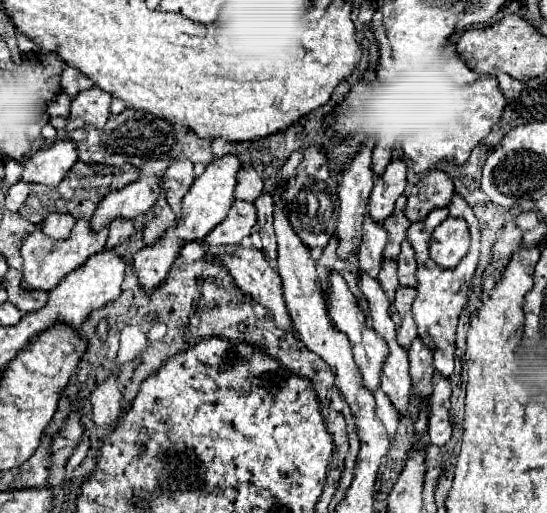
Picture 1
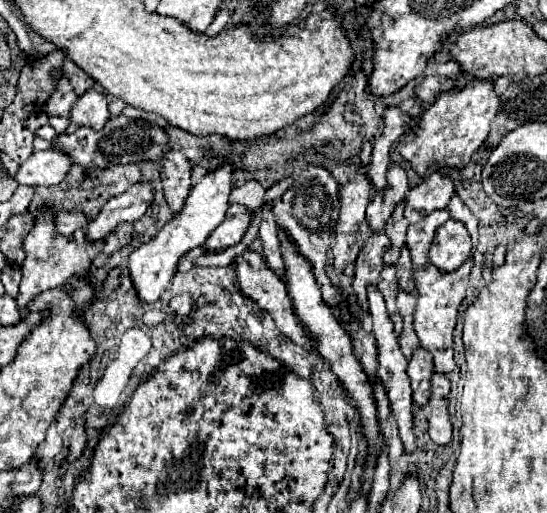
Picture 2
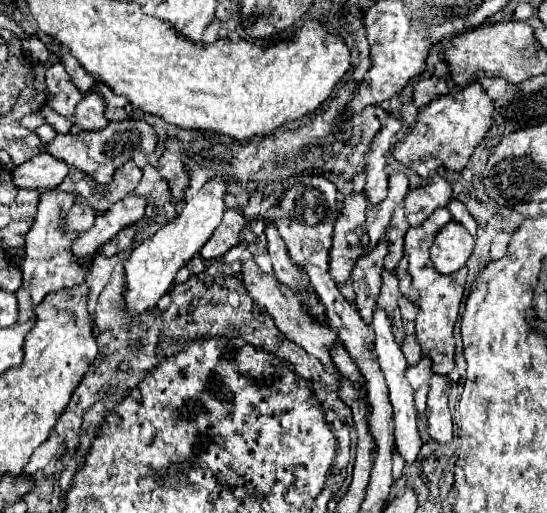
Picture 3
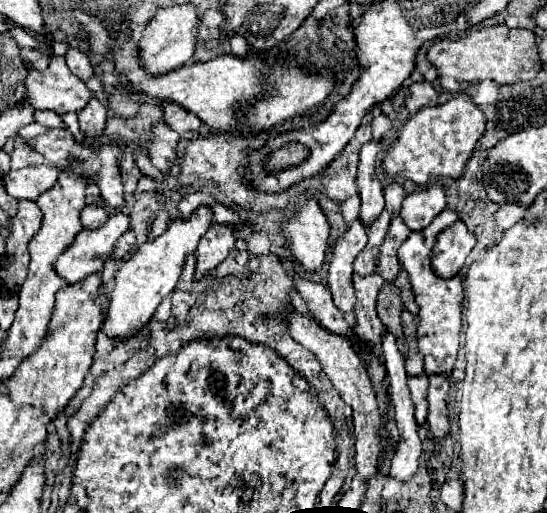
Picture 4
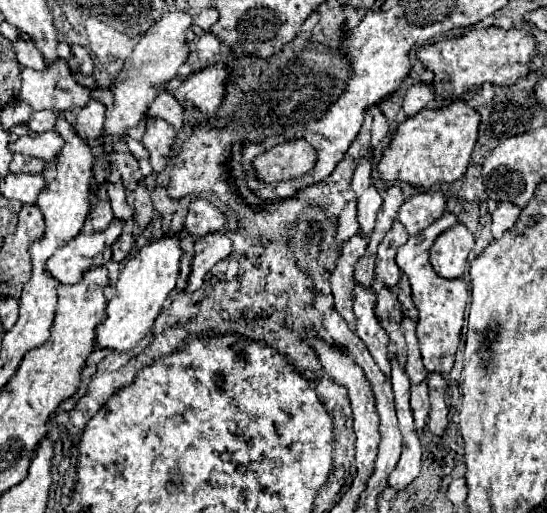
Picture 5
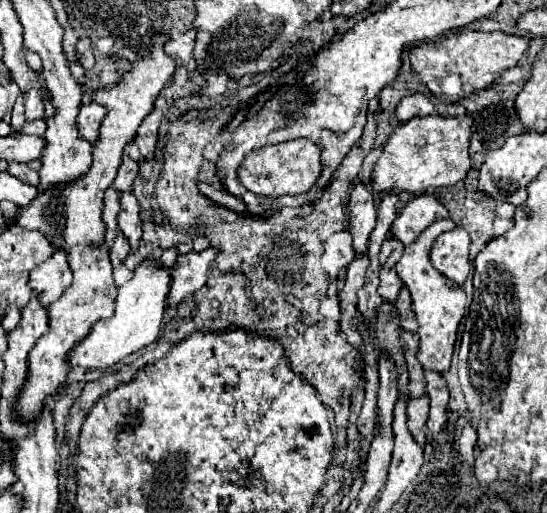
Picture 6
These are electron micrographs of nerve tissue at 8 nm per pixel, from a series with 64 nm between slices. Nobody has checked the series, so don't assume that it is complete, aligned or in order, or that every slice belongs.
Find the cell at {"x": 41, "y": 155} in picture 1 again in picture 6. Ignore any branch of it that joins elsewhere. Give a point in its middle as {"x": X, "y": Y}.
{"x": 2, "y": 187}

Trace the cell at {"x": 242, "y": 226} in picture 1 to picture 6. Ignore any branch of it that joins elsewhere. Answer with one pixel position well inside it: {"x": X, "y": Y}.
{"x": 192, "y": 270}

